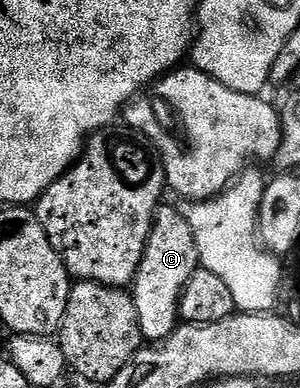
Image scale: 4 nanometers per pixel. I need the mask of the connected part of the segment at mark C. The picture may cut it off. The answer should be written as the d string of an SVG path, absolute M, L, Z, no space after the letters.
M180 207L158 208L143 254L143 262L131 285L135 310L139 310L141 334L146 341L166 340L177 329L181 315L181 295L191 274L197 272L200 263L201 255L195 246L195 234L184 211Z

